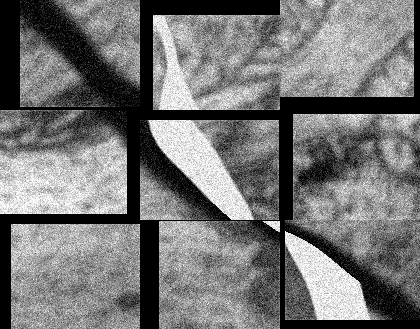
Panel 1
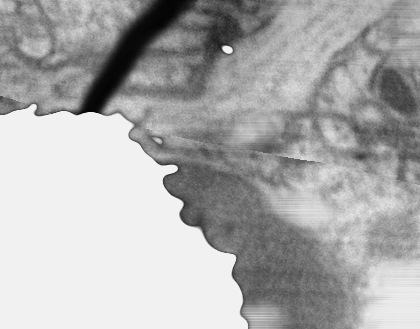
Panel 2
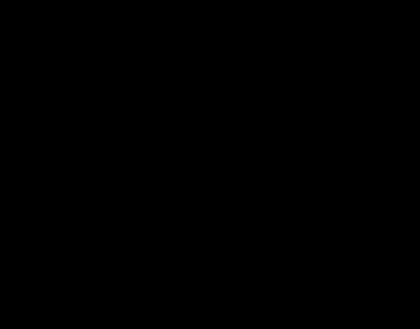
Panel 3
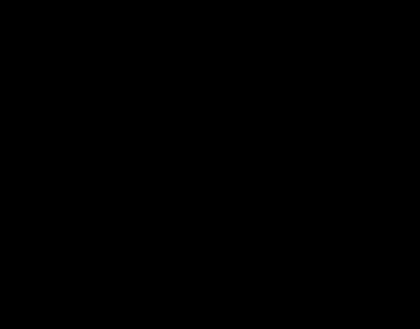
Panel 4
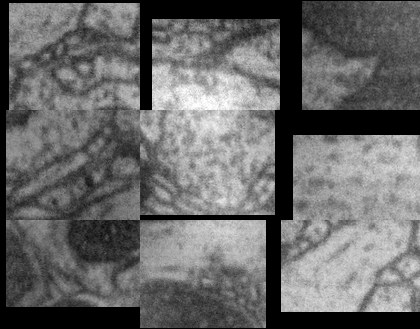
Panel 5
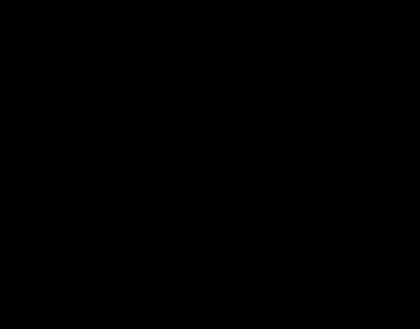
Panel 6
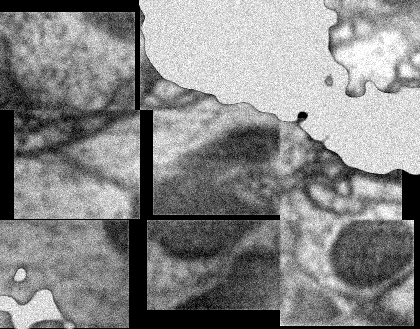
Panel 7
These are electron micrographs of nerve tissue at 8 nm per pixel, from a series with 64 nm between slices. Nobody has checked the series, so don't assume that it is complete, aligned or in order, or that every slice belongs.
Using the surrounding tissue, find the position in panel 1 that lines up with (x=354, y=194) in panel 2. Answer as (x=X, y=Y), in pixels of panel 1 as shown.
(x=366, y=215)

